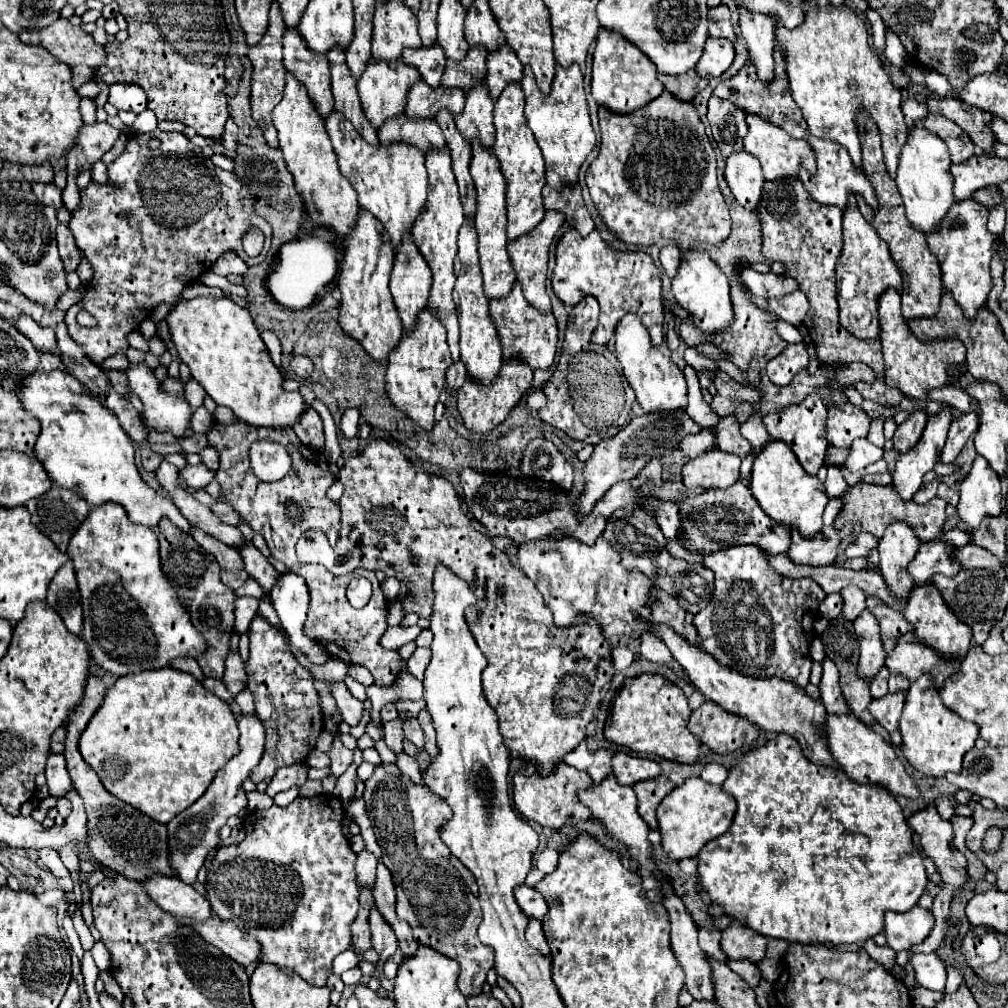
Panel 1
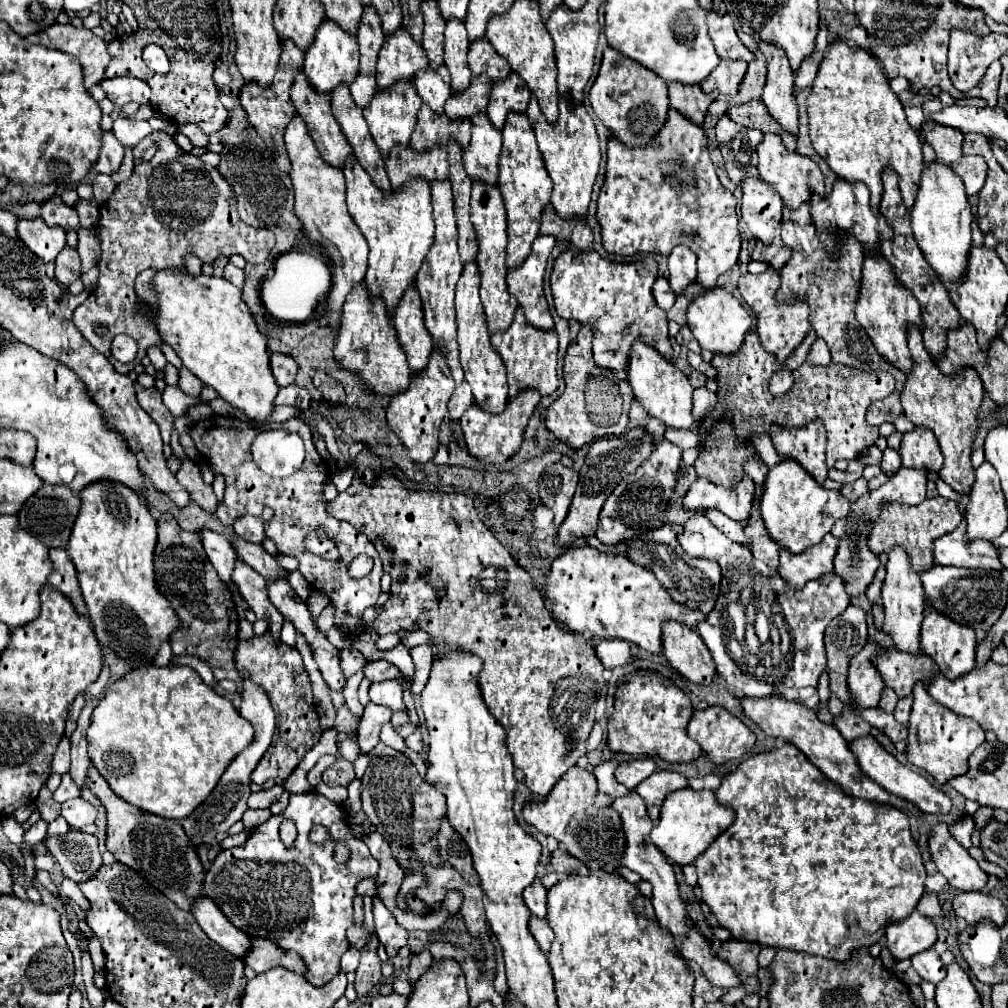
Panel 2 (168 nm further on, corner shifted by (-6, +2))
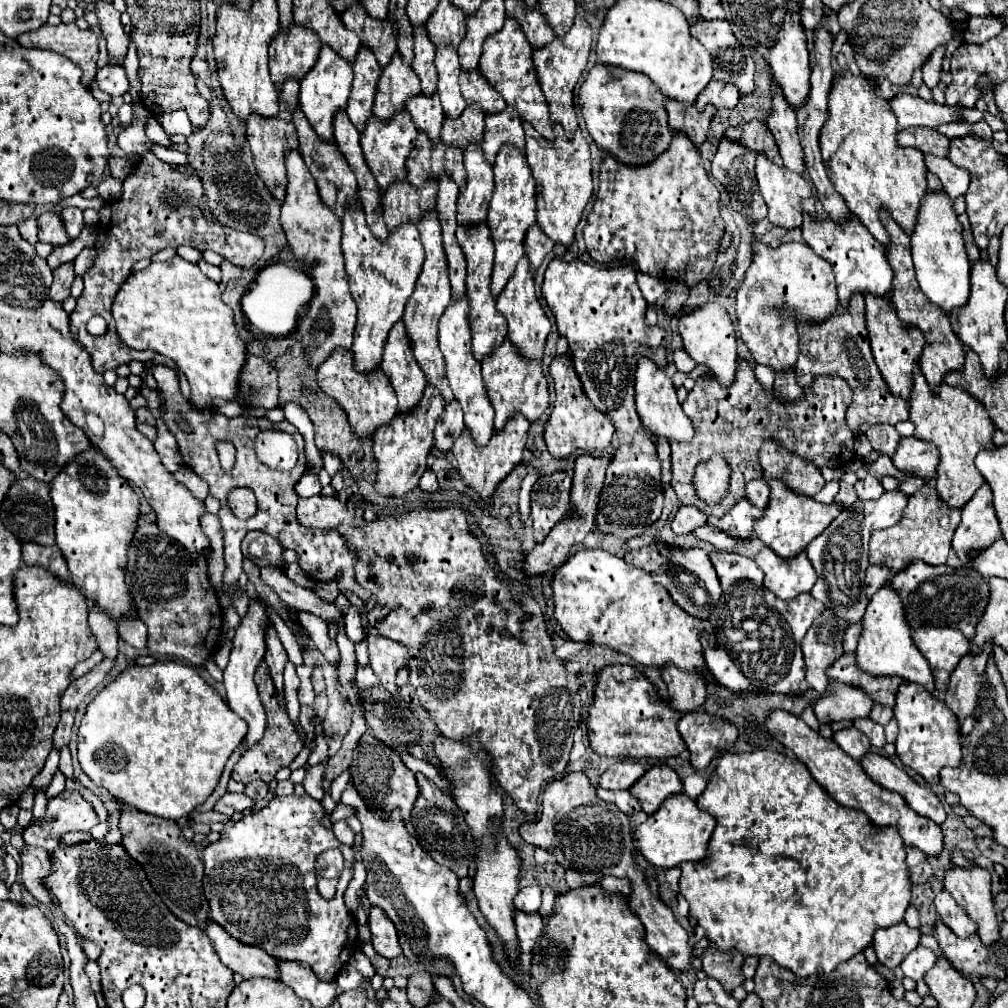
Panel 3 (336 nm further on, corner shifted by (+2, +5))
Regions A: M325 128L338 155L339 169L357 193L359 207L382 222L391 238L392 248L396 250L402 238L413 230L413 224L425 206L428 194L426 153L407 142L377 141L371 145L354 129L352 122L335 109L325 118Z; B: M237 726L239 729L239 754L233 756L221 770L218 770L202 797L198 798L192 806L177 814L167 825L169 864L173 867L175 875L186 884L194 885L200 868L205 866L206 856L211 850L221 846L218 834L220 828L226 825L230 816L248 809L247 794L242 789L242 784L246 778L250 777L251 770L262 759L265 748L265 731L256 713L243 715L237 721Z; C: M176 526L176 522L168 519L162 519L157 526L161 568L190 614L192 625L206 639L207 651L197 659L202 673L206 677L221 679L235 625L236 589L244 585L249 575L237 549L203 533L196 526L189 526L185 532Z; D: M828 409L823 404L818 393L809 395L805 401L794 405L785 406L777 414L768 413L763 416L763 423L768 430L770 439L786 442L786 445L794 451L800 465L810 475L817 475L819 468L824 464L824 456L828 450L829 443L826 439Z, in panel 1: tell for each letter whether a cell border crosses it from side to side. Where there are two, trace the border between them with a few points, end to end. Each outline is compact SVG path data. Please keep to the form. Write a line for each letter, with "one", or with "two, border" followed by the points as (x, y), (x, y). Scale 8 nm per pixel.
A: one
B: one
C: two, border (188, 530), (187, 532), (191, 537), (214, 557), (220, 570), (221, 581), (235, 590)
D: one

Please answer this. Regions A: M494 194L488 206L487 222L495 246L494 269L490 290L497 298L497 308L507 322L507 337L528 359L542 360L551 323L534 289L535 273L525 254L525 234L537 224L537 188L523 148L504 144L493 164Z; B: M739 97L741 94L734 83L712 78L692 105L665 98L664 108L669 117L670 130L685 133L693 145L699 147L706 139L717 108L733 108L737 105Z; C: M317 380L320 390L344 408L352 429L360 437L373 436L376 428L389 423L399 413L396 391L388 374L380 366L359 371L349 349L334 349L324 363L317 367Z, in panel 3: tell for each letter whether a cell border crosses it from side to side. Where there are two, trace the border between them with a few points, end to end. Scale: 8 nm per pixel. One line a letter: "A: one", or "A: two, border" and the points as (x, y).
A: two, border (525, 254), (519, 259), (505, 285), (496, 296)
B: two, border (692, 104), (700, 110), (707, 105), (712, 105), (716, 108)
C: one

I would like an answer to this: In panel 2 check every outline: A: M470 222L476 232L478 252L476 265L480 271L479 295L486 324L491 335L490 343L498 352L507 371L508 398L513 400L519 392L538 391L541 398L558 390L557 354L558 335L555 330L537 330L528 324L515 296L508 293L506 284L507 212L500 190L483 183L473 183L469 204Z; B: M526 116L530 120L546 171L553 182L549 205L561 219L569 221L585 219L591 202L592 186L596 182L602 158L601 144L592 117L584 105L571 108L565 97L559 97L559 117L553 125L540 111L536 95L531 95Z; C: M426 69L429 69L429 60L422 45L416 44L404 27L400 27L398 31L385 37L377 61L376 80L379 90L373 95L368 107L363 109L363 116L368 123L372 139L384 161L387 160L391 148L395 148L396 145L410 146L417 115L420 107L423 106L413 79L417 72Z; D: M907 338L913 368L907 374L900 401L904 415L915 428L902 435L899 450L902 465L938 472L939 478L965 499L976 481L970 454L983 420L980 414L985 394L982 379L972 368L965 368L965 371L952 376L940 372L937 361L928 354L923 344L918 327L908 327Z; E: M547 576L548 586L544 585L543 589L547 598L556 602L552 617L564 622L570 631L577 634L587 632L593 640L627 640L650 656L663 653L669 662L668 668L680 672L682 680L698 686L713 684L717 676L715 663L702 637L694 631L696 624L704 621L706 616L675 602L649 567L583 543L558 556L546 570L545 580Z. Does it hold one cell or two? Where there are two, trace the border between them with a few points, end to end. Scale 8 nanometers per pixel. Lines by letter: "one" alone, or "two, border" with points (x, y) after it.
A: two, border (518, 307), (515, 310), (510, 325), (503, 331), (498, 331), (491, 335)
B: one
C: two, border (412, 81), (400, 80), (390, 87), (379, 90)
D: two, border (915, 427), (926, 427), (935, 437), (943, 456), (943, 463), (939, 472)
E: two, border (693, 630), (684, 623), (667, 620), (662, 625), (661, 648), (663, 652)

